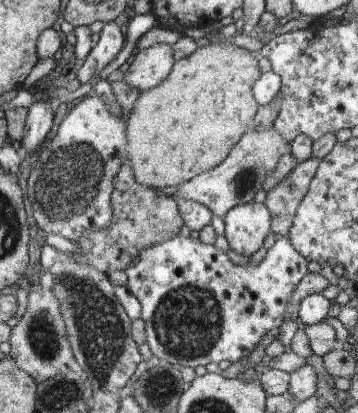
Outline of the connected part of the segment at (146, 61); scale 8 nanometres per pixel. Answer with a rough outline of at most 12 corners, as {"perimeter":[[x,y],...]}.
{"perimeter":[[171,45],[143,49],[124,74],[141,92],[153,89],[176,63]]}

